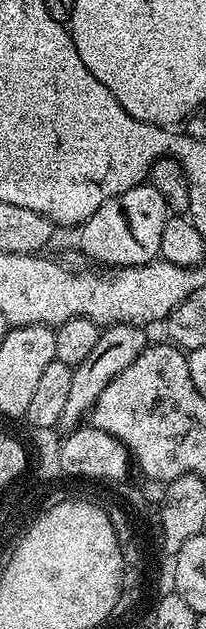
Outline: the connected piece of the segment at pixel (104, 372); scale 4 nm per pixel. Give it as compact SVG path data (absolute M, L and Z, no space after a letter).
M131 324L106 325L102 328L99 340L96 341L95 348L88 353L87 359L83 359L83 363L73 366L71 392L61 416L60 428L62 430L72 431L78 428L82 424L81 416L84 413L86 416L99 399L99 395L103 395L103 387L107 387L107 383L111 383L111 379L115 379L115 375L119 375L119 371L123 371L127 367L131 367L131 363L135 363L135 359L147 348L145 333L146 330L142 326Z

